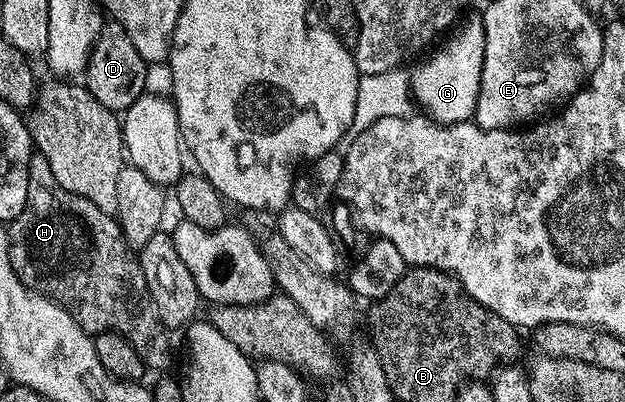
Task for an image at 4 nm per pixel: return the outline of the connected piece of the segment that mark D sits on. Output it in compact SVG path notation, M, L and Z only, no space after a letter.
M109 20L104 23L93 44L93 50L90 52L83 73L83 84L91 92L91 96L95 96L95 100L99 100L99 104L103 104L103 108L114 112L123 112L128 106L135 104L135 100L140 94L146 93L145 81L148 80L149 74L145 70L148 70L147 64L143 60L143 56L139 56L135 44L131 44L131 36L127 36L127 32L123 32L123 28L118 22Z

